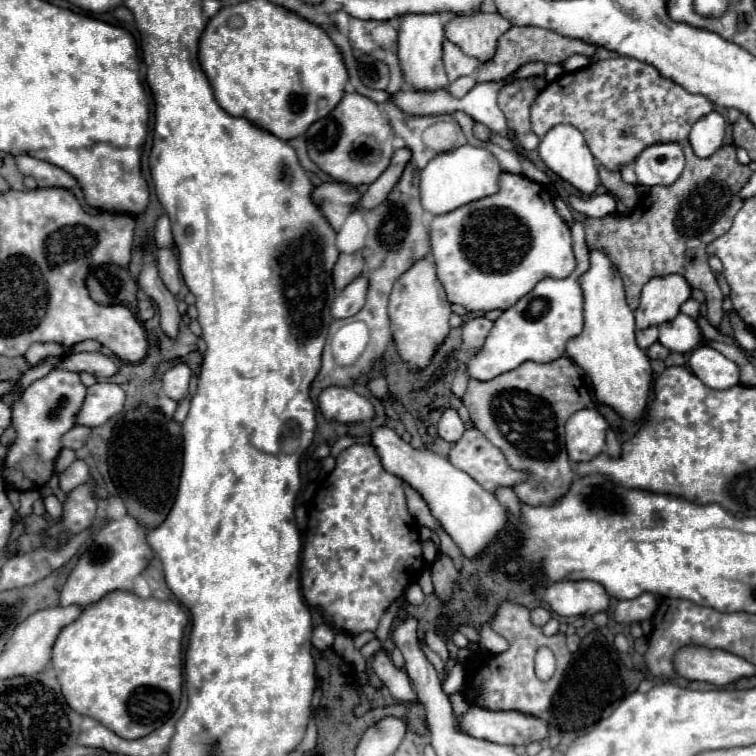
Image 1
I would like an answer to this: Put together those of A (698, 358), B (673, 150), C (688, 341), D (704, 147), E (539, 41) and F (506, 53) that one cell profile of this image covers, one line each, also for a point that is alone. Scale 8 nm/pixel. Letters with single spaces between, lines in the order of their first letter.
A
B
C
D
E F

